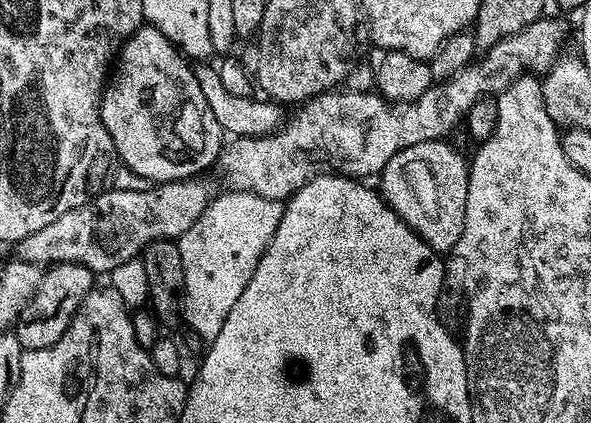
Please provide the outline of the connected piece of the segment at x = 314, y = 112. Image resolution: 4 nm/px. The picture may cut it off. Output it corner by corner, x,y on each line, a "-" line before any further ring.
541,18
535,20
530,26
526,26
518,34
502,38
492,48
487,49
479,58
473,59
472,63
467,64
462,70
458,70
458,74
454,74
448,80
433,82
421,96
416,100
411,100
405,104
391,104
385,100
383,96
375,91
358,92
355,90
347,90
348,92
340,92
344,90
333,90
324,92
320,96
315,96
312,100
306,100
299,105
296,117
289,119
279,130
266,134
265,136
242,136
231,141
232,145
225,147
218,157
218,168
224,171
224,180
229,189
234,192
249,192
250,194
258,194
262,198
274,198
275,200
287,201
289,196
293,196
302,186
306,186
306,182
310,182
314,177
327,173
331,170
336,174
343,174
353,178
368,178
364,176
375,177
386,166
386,162
390,162
390,158
394,158
394,154
398,154
398,150
406,150
406,146
418,146
418,142
430,142
431,140
442,140
451,137
451,132
467,116
470,106
474,106
476,100
480,100
483,96
489,95
493,98
500,95
510,86
510,82
514,82
518,77
528,74
543,74
551,68
556,57
561,55
564,44
564,24
560,20
548,20
549,18

